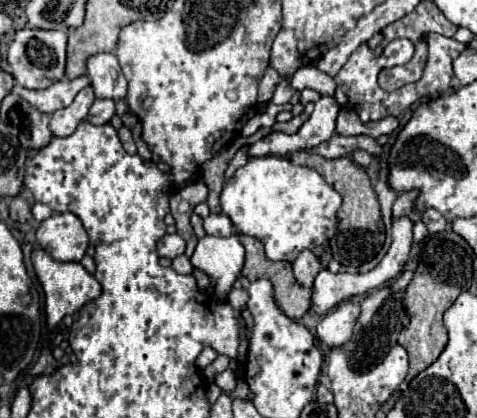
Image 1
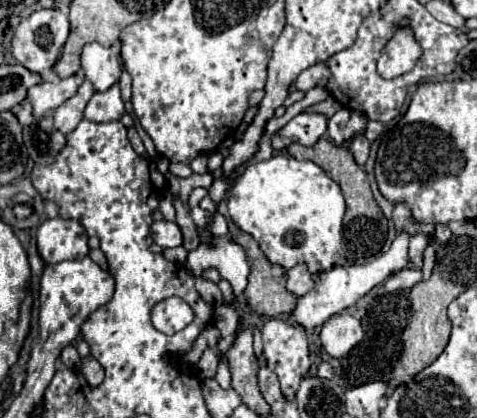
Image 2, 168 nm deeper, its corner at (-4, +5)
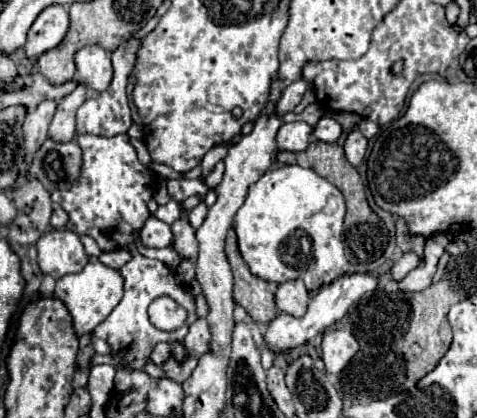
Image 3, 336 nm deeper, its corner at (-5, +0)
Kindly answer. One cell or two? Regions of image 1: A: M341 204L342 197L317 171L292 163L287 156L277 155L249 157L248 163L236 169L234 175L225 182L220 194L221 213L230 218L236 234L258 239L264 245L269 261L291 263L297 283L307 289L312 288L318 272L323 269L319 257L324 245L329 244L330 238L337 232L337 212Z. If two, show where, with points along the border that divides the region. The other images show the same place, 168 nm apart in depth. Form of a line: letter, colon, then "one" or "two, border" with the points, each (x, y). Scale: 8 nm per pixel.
A: two, border (318, 257), (311, 250), (307, 249), (292, 263)

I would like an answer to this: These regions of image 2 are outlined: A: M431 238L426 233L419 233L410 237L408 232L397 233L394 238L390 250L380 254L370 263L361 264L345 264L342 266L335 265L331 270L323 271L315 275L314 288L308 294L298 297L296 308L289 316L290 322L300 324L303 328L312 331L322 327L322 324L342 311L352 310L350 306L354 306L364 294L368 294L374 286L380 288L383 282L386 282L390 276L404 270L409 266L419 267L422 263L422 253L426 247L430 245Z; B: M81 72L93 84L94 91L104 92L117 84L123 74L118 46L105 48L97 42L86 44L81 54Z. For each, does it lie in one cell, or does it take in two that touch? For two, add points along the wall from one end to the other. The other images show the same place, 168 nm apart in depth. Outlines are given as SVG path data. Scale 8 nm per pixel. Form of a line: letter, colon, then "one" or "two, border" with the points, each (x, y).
A: two, border (411, 237), (408, 240), (408, 256), (411, 265)
B: one

